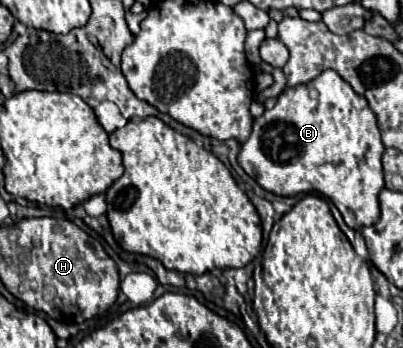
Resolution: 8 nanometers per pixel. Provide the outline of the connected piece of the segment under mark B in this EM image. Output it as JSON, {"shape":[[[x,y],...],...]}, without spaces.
{"shape":[[[325,70],[315,80],[287,88],[271,110],[265,110],[253,122],[251,136],[243,142],[239,152],[239,166],[265,190],[279,196],[295,194],[321,194],[329,198],[341,212],[345,224],[353,230],[373,226],[379,220],[379,192],[383,182],[383,142],[377,128],[377,118],[361,94],[355,94],[347,82],[335,70]]]}

